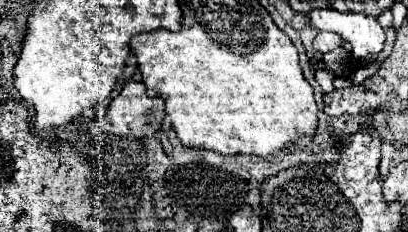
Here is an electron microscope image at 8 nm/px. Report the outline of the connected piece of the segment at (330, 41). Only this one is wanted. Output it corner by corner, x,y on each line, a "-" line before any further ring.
317,33
317,37
313,39
313,49
319,53
333,51
341,45
343,45
343,37
339,37
337,33

